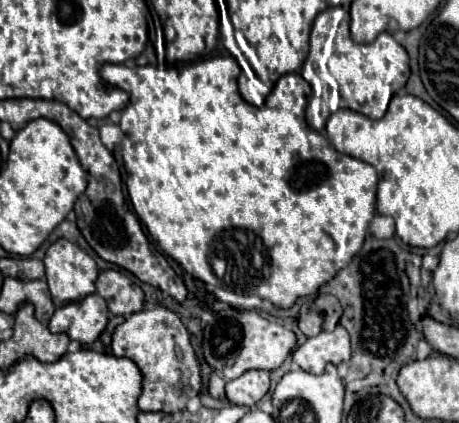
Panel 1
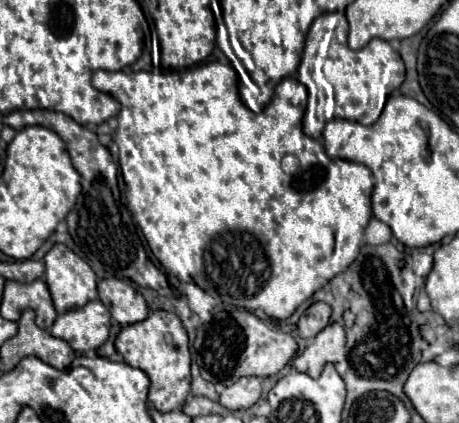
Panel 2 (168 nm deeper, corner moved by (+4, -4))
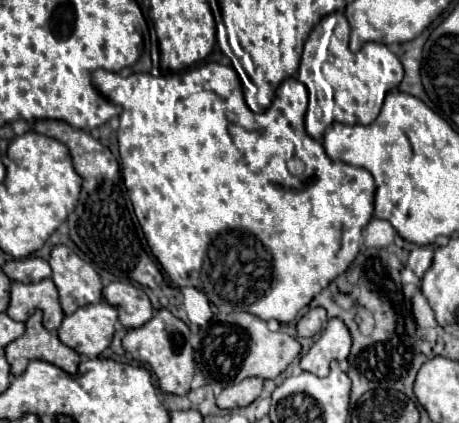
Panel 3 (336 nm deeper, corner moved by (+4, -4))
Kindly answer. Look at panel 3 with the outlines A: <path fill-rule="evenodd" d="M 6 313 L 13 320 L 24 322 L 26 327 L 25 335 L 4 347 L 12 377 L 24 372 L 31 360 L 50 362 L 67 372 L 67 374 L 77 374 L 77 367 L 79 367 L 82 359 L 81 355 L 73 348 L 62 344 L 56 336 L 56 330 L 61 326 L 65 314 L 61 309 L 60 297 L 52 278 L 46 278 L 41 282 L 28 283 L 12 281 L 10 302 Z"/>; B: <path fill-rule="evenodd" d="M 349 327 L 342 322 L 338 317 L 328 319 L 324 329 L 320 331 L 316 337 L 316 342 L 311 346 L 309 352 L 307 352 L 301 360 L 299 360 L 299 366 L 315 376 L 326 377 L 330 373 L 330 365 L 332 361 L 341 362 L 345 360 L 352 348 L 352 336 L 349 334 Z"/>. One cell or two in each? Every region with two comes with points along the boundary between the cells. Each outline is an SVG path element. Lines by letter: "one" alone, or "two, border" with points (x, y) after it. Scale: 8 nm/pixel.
A: two, border (24, 323), (39, 309), (42, 312), (42, 324), (55, 333)
B: one

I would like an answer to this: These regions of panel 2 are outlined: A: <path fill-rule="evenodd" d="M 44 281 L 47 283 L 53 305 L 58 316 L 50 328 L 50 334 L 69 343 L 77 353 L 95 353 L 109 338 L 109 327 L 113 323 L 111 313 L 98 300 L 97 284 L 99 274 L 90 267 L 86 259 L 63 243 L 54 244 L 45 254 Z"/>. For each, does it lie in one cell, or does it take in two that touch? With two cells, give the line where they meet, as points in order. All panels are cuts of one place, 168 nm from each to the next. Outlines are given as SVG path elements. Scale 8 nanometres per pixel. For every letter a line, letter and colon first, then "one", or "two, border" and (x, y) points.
A: two, border (97, 299), (91, 299), (79, 307), (73, 307), (58, 314)

